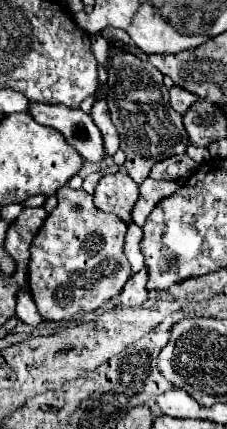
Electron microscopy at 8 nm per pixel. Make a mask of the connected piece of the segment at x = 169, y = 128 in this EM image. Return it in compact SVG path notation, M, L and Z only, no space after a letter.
M135 54L115 56L109 68L109 96L107 96L111 120L121 138L121 150L125 152L125 168L129 176L141 184L155 162L185 154L189 138L183 126L183 118L171 108L169 92L163 84L163 74L141 60Z

